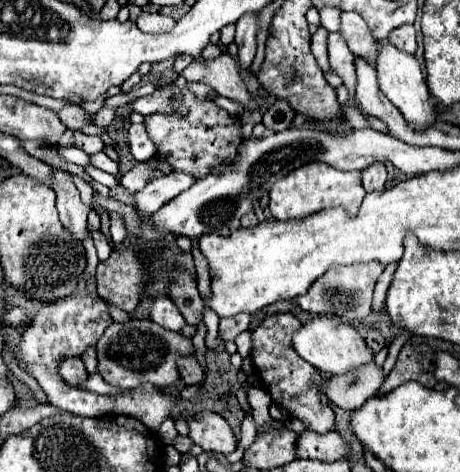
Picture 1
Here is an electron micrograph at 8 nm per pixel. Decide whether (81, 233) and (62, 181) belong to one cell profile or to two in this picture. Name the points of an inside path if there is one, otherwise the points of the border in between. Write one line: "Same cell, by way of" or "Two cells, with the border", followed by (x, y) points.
Same cell, by way of (71, 206)

